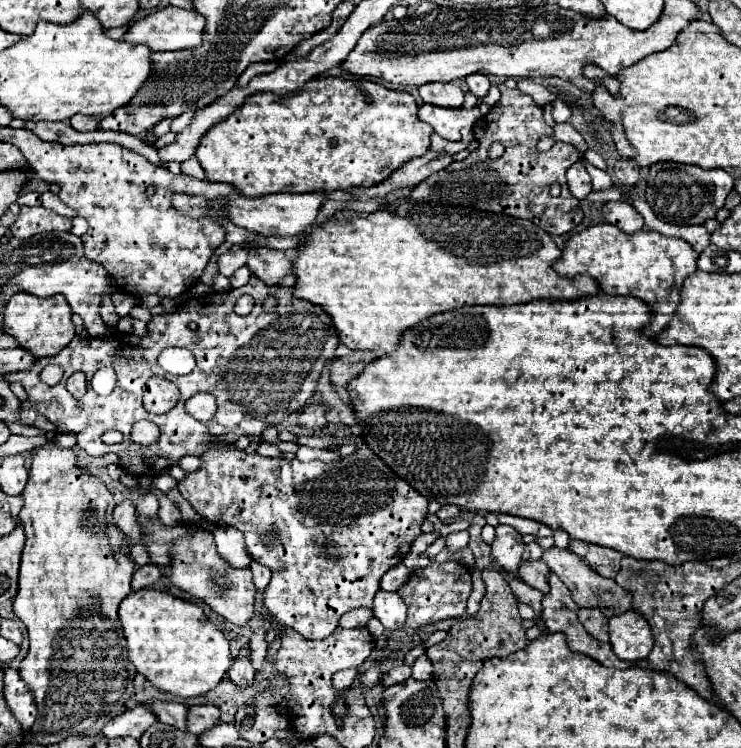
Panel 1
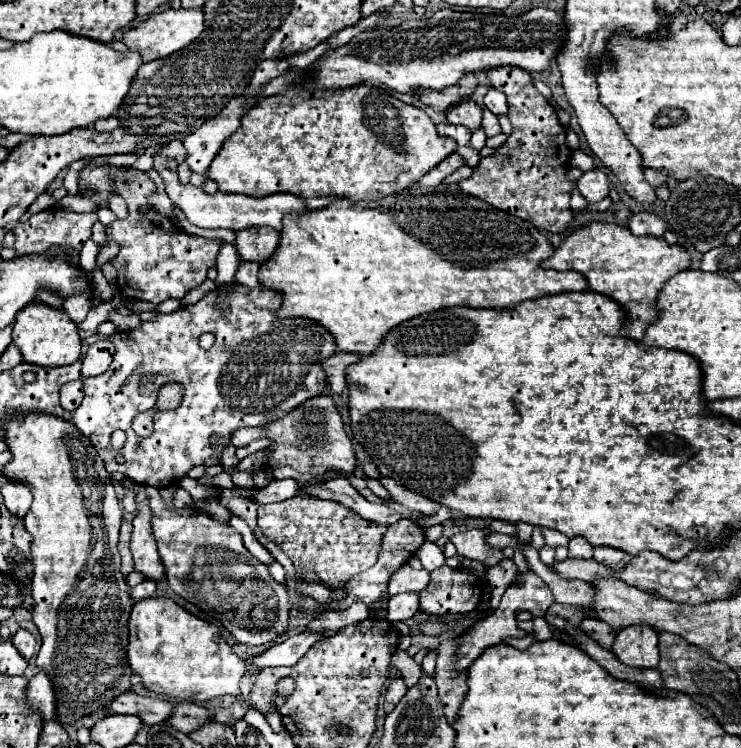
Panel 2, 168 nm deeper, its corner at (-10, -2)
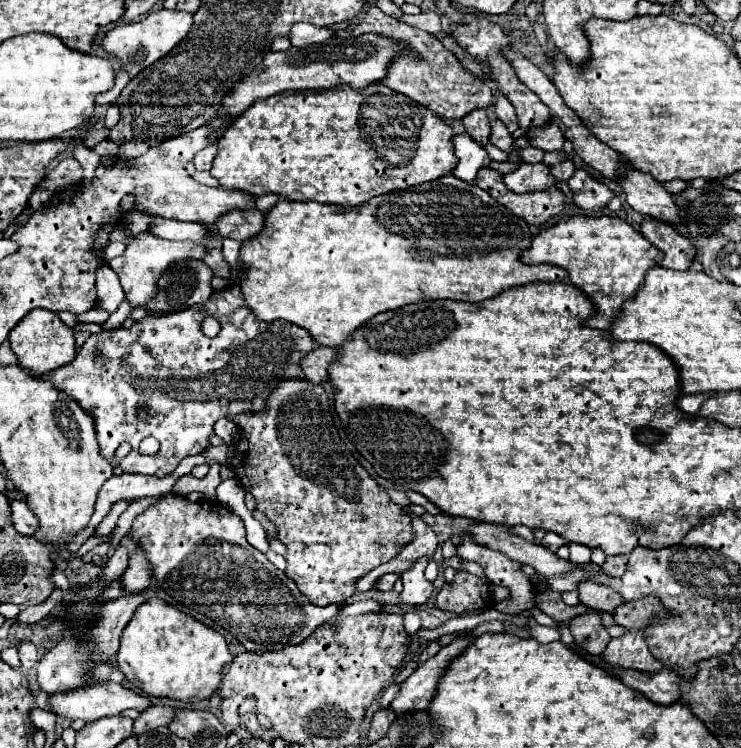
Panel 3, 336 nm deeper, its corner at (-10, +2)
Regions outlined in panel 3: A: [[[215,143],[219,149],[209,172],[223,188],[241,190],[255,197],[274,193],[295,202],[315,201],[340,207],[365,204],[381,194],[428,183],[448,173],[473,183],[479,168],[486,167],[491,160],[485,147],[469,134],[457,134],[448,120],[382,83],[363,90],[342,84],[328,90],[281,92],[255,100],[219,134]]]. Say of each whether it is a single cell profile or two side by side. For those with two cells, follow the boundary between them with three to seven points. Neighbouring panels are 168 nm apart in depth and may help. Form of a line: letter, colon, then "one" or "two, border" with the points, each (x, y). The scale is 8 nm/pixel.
A: two, border (455, 132), (451, 139), (454, 146), (456, 163), (451, 172)

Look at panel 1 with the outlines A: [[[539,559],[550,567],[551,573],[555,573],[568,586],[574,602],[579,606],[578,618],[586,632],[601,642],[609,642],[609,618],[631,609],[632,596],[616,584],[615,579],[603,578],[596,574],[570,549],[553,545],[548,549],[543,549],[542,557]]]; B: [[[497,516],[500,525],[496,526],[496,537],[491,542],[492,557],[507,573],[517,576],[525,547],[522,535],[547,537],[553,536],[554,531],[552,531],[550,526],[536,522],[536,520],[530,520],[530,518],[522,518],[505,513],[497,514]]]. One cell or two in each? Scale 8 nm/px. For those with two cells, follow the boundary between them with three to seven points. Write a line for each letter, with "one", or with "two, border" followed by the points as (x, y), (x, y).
A: two, border (579, 607), (597, 607), (608, 618)
B: two, border (500, 525), (509, 524), (523, 534)

